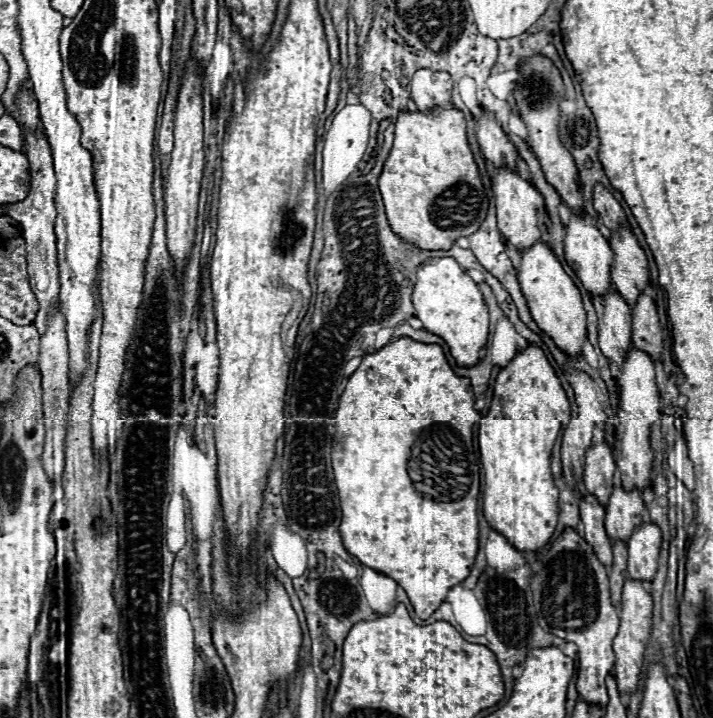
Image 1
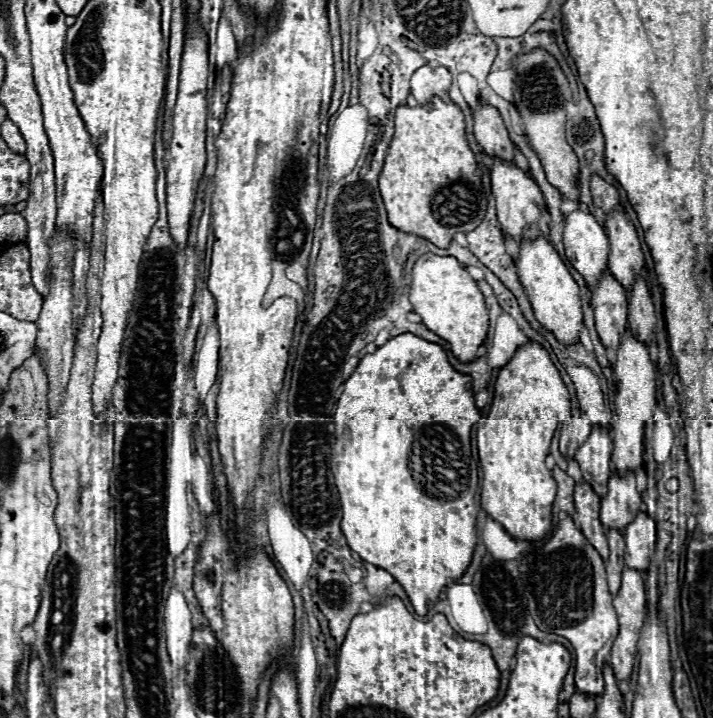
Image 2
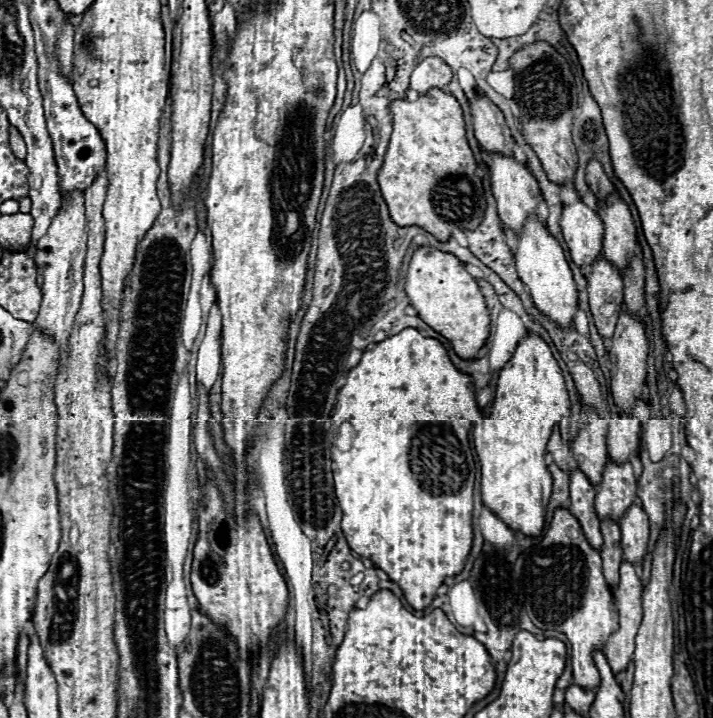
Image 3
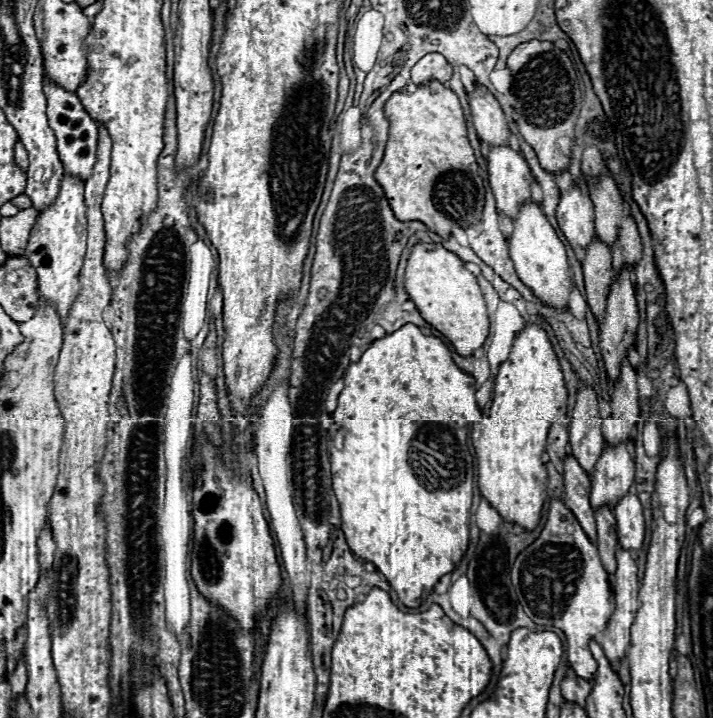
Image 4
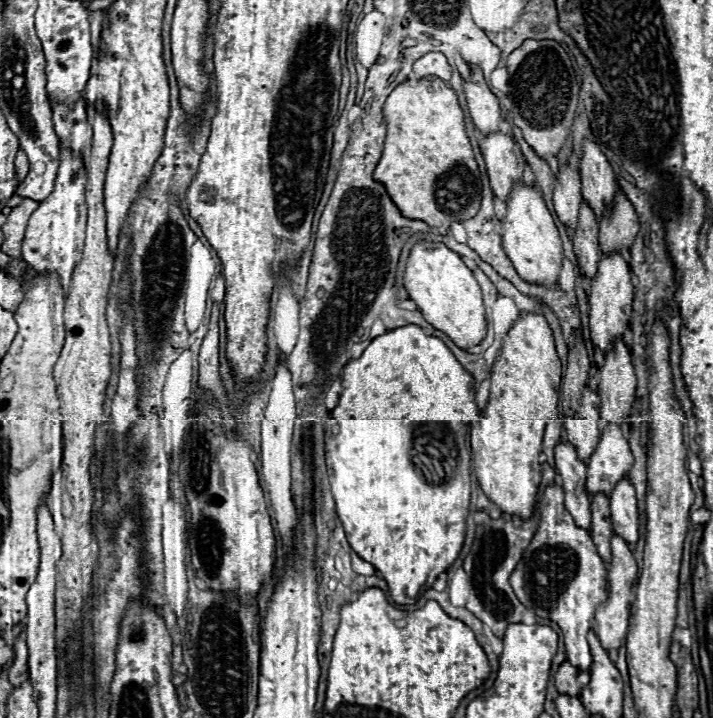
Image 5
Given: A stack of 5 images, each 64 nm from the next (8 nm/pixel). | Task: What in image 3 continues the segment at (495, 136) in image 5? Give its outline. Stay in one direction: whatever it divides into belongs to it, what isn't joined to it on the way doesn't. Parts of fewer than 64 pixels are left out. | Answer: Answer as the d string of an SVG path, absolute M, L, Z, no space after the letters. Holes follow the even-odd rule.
M500 152L492 154L492 166L490 166L490 180L492 180L492 194L498 202L498 216L504 226L510 226L514 232L520 232L526 216L537 215L538 182L532 176L532 172L520 164L514 156L506 156Z

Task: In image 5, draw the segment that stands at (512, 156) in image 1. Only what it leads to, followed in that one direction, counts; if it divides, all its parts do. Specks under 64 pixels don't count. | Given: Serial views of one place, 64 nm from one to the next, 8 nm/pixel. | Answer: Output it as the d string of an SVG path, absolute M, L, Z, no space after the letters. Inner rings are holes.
M470 66L470 78L464 80L464 94L474 124L484 132L496 132L502 126L498 98L490 92L478 66Z

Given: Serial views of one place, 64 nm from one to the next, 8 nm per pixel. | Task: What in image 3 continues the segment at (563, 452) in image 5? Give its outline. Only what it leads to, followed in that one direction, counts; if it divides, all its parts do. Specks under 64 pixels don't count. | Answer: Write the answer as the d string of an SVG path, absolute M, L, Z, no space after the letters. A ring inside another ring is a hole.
M580 468L570 472L570 512L578 518L588 542L600 550L602 548L602 534L600 534L600 520L594 510L594 486L584 476Z

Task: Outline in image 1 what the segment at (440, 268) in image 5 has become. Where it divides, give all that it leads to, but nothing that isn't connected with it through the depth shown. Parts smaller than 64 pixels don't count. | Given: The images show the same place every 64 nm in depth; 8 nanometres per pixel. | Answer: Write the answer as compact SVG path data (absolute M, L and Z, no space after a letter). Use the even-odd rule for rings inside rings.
M428 258L416 268L412 304L424 328L444 338L450 348L450 354L460 366L478 364L478 352L488 340L488 308L476 282L454 258Z

